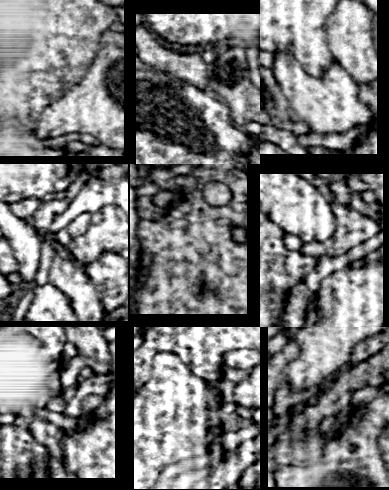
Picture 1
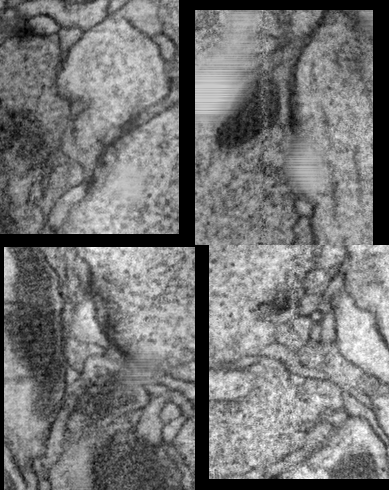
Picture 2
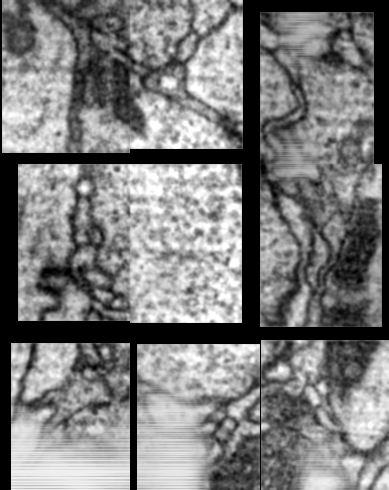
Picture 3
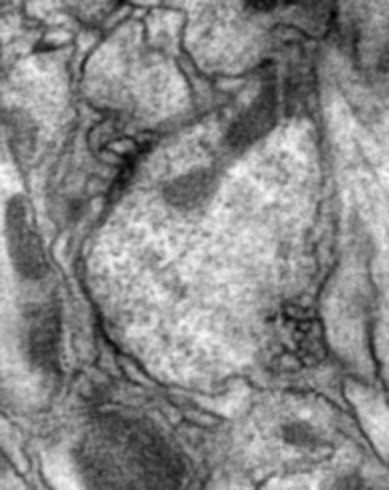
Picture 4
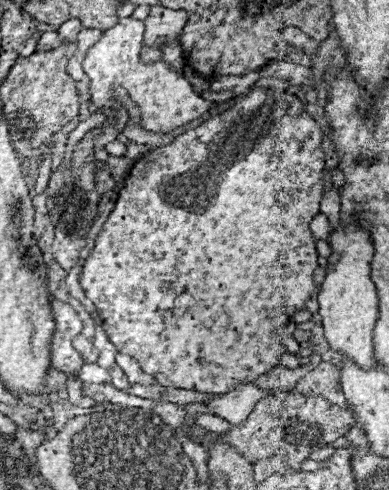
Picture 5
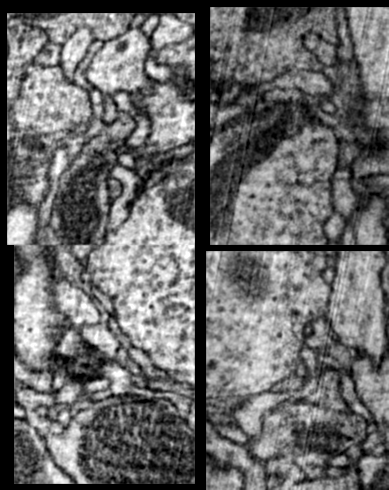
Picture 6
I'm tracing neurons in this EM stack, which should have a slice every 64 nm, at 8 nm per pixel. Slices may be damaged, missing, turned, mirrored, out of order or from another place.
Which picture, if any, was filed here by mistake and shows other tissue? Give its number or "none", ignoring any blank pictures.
1

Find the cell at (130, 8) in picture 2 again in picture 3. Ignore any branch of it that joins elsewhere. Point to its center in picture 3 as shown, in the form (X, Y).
(209, 10)

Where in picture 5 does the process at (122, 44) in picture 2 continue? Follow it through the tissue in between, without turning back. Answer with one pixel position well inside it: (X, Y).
(166, 100)

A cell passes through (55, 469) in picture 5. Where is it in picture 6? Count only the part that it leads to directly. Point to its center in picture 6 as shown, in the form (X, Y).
(133, 459)

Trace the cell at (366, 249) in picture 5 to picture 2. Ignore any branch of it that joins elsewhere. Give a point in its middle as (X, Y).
(358, 341)

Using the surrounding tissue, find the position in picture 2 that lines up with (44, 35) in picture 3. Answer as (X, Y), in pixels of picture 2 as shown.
(328, 56)

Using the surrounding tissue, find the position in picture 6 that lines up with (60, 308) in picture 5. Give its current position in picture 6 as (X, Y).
(73, 302)

